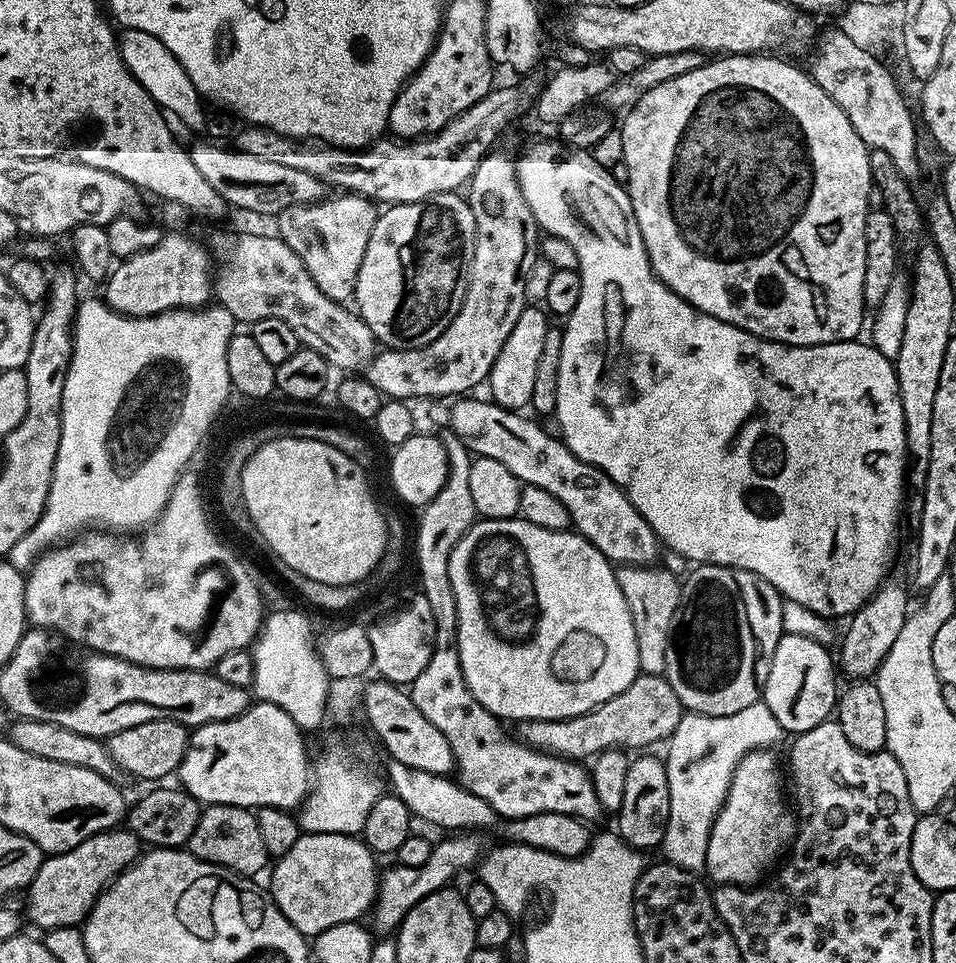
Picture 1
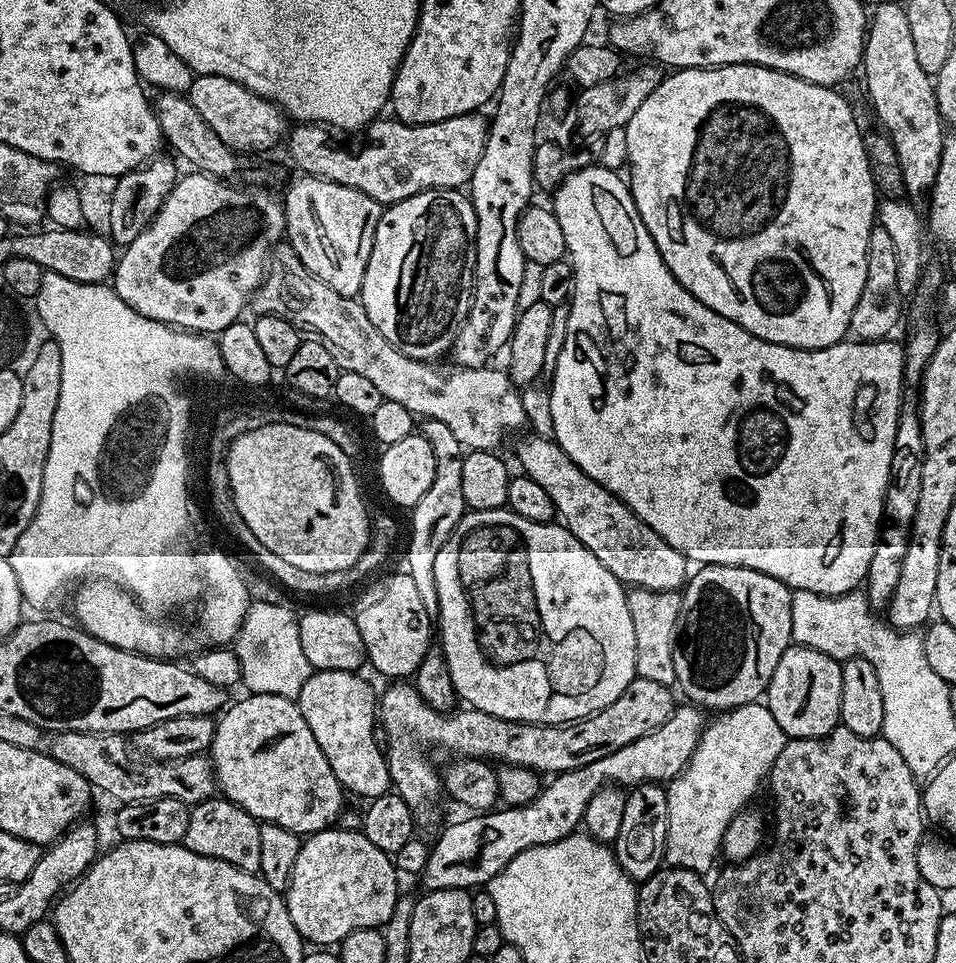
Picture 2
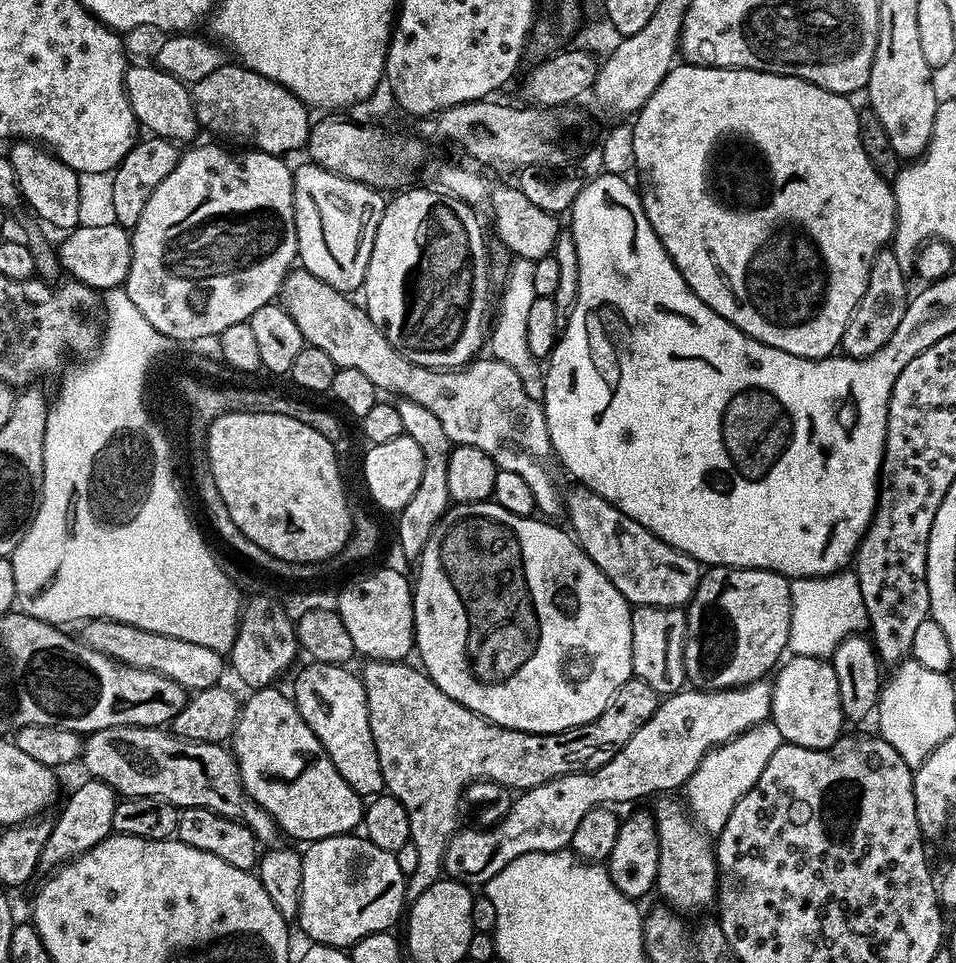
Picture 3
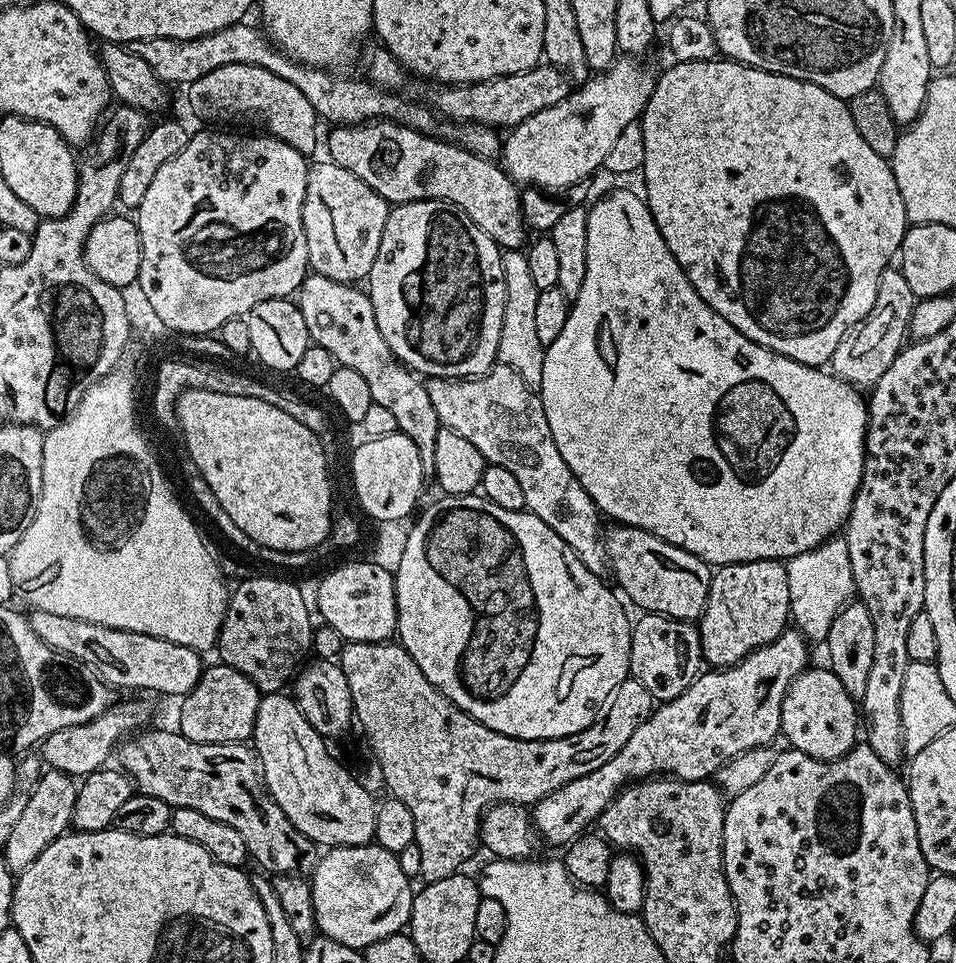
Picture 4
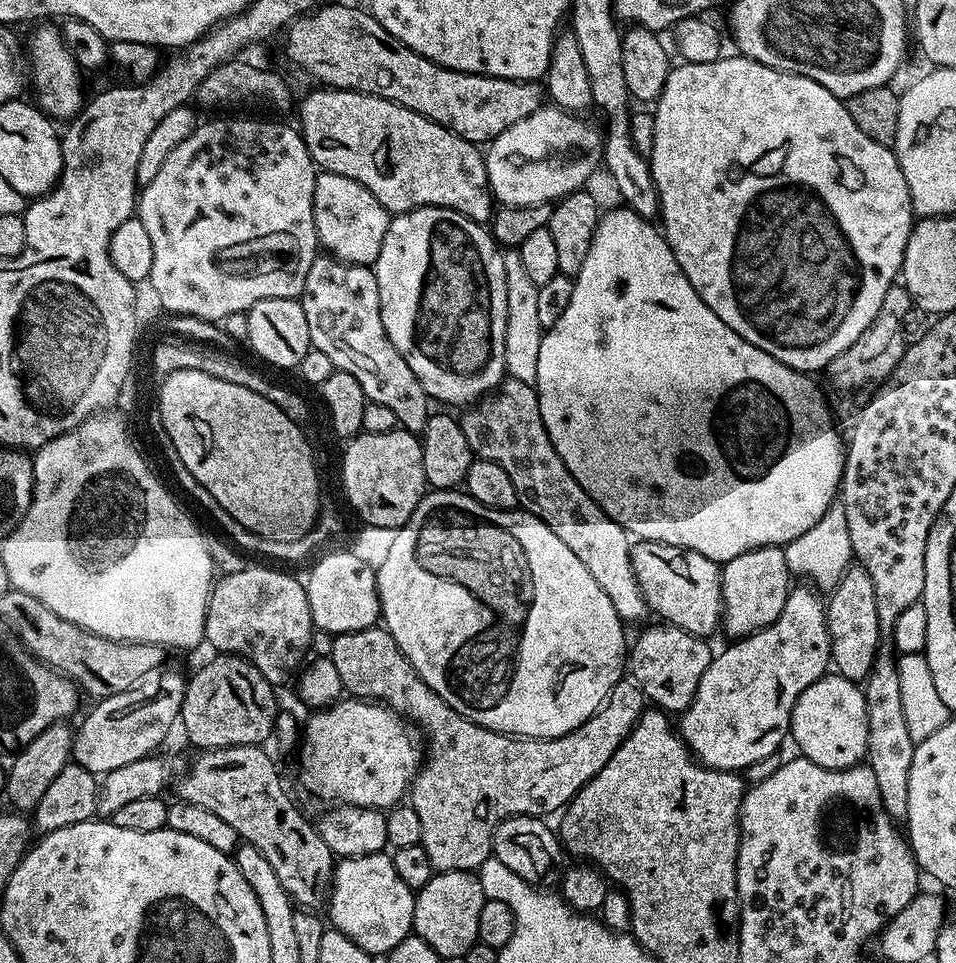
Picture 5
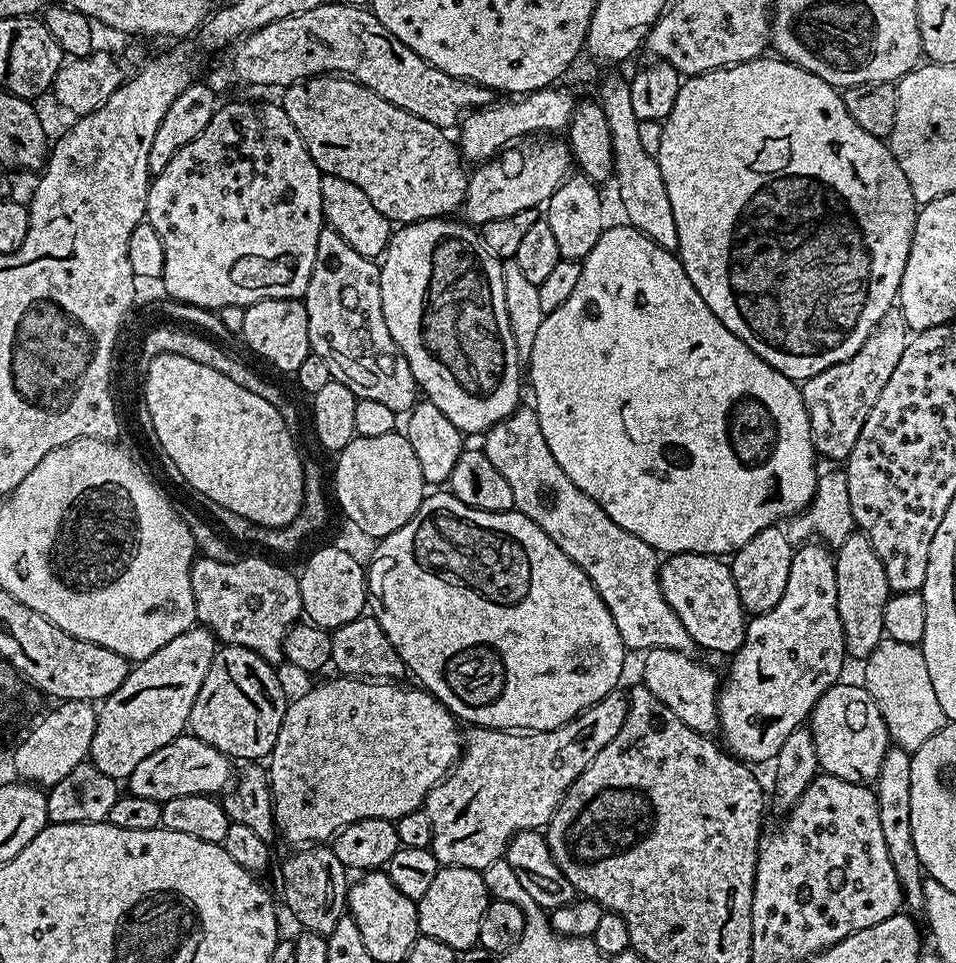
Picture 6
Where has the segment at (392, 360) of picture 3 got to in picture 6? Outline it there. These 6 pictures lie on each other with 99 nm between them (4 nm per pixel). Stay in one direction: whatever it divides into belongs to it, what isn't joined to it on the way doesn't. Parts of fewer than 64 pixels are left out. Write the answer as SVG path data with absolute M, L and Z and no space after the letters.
M521 406L515 412L511 412L502 422L498 422L493 428L483 433L482 451L490 462L494 462L494 470L506 478L510 490L514 493L515 511L520 512L530 522L534 522L590 578L590 582L598 590L602 602L606 602L606 610L610 610L610 618L614 618L614 626L618 626L618 634L622 634L622 642L625 649L632 648L637 654L650 651L651 648L665 648L666 650L678 650L679 652L695 653L698 646L690 634L686 634L686 626L678 622L678 614L670 610L666 598L662 594L660 585L660 566L658 553L642 538L622 530L618 522L614 522L570 478L566 478L566 470L558 466L554 454L550 454L550 446L546 446L546 438L542 438L542 426L538 426L538 418L531 407Z

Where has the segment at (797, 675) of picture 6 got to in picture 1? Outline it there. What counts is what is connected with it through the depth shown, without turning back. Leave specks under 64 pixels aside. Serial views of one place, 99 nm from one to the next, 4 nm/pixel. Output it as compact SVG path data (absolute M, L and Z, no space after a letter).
M461 831L459 834L448 834L444 837L446 838L441 844L437 843L433 847L430 858L426 858L422 866L397 863L396 868L388 868L385 872L383 869L379 873L376 902L370 909L373 924L371 927L377 933L395 933L404 921L404 915L418 902L422 902L422 898L434 894L439 888L449 887L459 872L464 872L467 868L475 869L479 865L486 851L486 843L484 844L483 840L485 837L479 831Z

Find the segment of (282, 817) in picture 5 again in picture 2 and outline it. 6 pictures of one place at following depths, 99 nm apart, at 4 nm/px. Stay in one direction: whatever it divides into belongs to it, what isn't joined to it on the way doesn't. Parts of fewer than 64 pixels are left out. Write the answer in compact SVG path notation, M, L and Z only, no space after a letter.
M57 732L49 740L52 741L46 744L48 755L62 762L62 766L78 770L78 774L82 774L97 793L105 792L120 804L178 798L191 806L201 800L213 799L218 792L212 761L204 754L181 760L150 760L143 754L137 754L129 737L119 732Z

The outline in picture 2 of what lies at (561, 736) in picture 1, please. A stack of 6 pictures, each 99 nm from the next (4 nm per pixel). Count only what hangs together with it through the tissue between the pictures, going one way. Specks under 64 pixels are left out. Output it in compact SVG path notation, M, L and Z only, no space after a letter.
M637 676L636 679L630 682L630 686L626 686L626 690L622 690L622 694L618 694L618 698L614 698L614 702L610 702L610 706L606 706L602 710L598 710L592 716L583 716L580 720L569 720L567 724L527 724L521 720L507 720L506 718L498 718L494 714L486 714L480 712L477 708L470 708L467 706L461 707L461 712L452 710L449 712L440 712L436 708L431 708L427 702L418 694L418 690L411 683L408 682L392 682L388 689L378 696L378 724L382 729L384 727L384 736L388 739L388 746L386 745L386 755L389 768L389 776L392 779L391 787L394 789L397 796L403 798L406 806L410 806L410 810L417 816L424 816L432 808L432 803L435 802L439 796L442 796L442 776L430 761L424 757L424 748L445 748L448 752L453 752L451 755L456 758L467 758L469 760L487 760L495 762L501 760L499 763L504 766L511 766L513 768L528 768L534 773L545 774L559 774L562 772L569 772L575 768L586 766L590 762L598 762L598 758L606 758L606 754L614 754L614 750L622 750L622 746L630 746L630 742L638 742L638 738L642 738L642 734L650 734L650 730L658 730L658 726L662 726L662 722L669 720L674 711L674 703L672 704L673 689L662 682L650 682L650 678L642 678Z

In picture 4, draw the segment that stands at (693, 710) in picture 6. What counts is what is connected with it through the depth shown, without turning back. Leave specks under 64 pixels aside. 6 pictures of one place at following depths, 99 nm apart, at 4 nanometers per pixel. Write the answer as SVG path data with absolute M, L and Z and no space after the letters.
M644 614L641 617L632 625L628 663L631 679L642 682L642 686L650 690L653 701L676 700L678 694L689 688L702 671L700 629L695 623L675 620L663 614Z

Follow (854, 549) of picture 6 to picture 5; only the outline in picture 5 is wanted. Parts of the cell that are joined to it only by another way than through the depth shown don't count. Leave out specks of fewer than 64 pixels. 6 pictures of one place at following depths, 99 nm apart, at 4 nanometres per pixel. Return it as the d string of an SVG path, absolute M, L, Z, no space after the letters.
M859 566L849 567L826 600L828 633L832 639L832 664L839 675L857 682L867 681L876 654L880 651L882 633L878 622L878 602L870 574Z

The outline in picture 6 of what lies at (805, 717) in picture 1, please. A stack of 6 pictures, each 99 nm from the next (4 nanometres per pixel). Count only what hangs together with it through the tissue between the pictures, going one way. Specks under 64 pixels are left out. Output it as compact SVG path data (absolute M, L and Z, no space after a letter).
M838 682L828 688L812 708L810 731L814 750L827 775L846 782L871 785L878 778L882 758L886 758L890 747L888 727L867 688L859 683L844 683Z

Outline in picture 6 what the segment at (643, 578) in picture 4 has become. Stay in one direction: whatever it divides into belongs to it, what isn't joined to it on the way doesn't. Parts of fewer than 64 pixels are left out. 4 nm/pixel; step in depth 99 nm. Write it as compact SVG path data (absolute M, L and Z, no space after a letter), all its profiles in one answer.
M701 552L669 555L660 566L660 585L670 610L678 614L678 622L686 626L686 634L701 649L731 654L742 646L746 613L734 586L732 569L723 559L703 556Z

